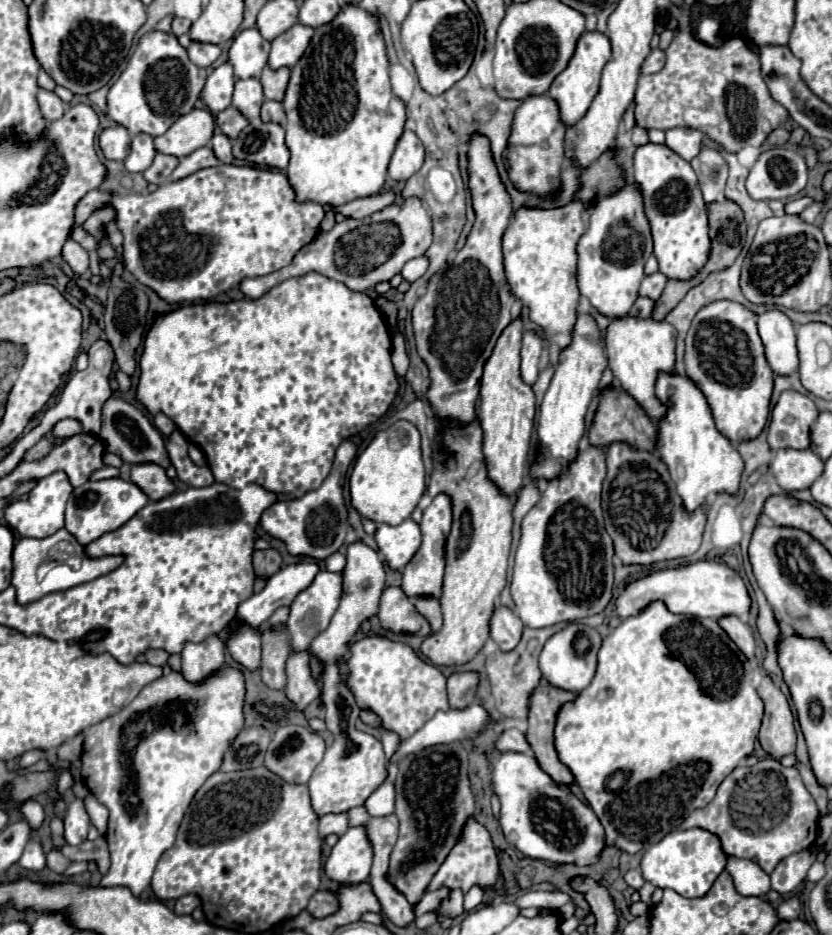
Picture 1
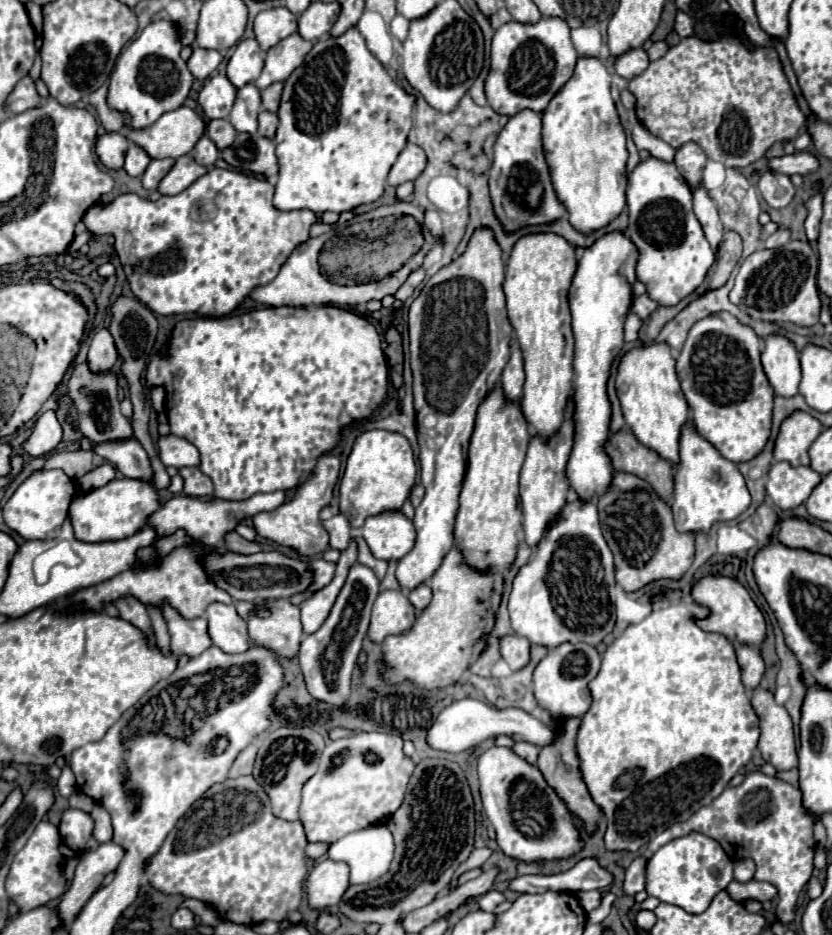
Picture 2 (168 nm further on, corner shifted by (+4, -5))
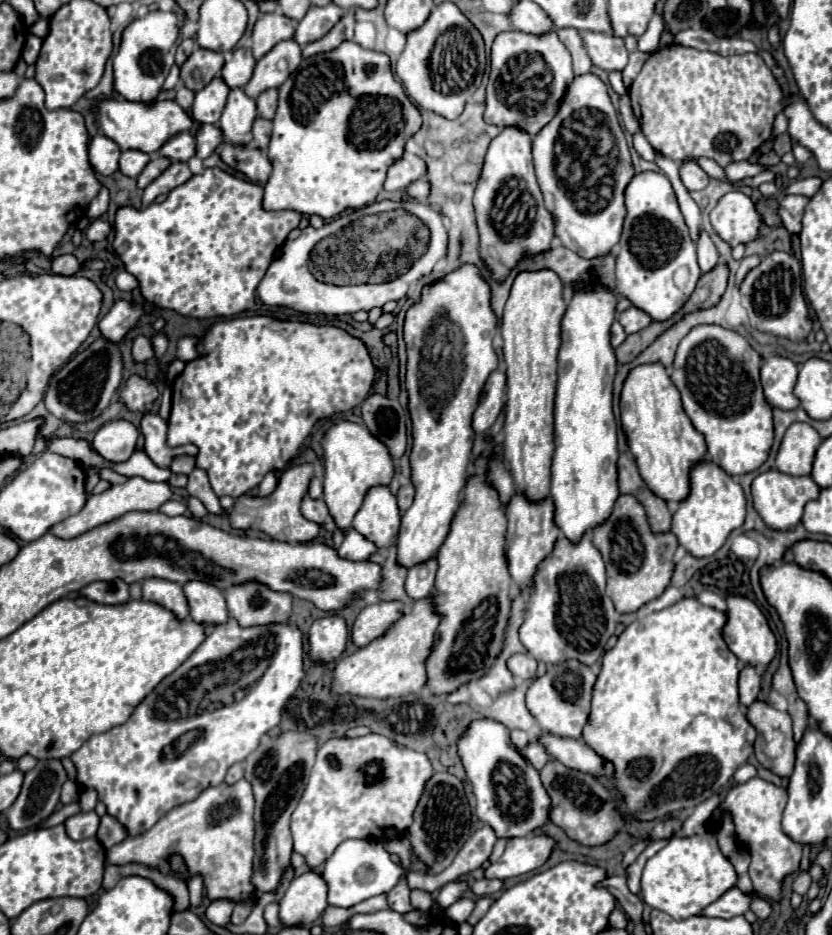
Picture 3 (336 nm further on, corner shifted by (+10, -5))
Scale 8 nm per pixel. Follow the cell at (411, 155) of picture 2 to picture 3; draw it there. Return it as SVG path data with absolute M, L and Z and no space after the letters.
M405 153L401 161L397 161L389 167L385 189L387 191L405 191L413 181L425 177L425 173L427 173L425 161L417 155Z

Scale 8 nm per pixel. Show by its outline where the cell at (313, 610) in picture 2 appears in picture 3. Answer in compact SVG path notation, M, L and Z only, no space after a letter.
M341 421L331 425L323 439L321 449L325 455L325 475L323 475L323 501L327 503L329 515L335 525L345 533L351 529L351 521L359 511L367 489L375 485L389 485L393 477L393 459L385 445L377 441L369 429L363 425Z

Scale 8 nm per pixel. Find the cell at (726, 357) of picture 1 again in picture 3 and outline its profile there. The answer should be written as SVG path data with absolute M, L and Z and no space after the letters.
M699 325L681 341L671 381L681 393L683 409L693 427L705 435L709 459L729 475L759 469L773 445L771 407L765 403L759 381L761 357L735 331L719 325Z

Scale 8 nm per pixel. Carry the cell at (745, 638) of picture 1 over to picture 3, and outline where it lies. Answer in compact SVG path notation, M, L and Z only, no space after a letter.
M745 665L741 669L741 675L739 675L739 697L741 697L741 705L743 707L749 707L757 695L761 691L761 675L755 667L749 667Z

